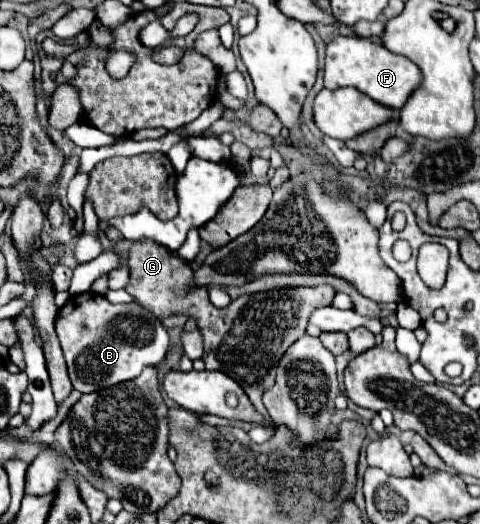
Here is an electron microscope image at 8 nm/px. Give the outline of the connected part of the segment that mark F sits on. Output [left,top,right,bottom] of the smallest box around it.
[324,36,422,110]

